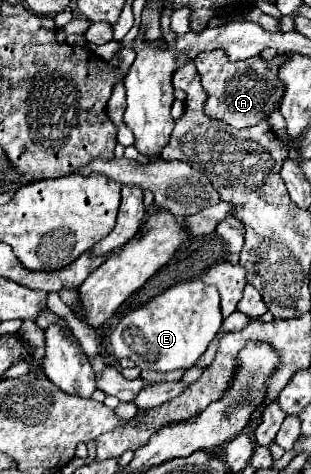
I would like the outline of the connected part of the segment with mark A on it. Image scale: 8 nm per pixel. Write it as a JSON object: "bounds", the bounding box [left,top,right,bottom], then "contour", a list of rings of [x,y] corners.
{"bounds":[194,49,286,129],"contour":[[[214,49],[198,55],[194,63],[202,77],[202,87],[208,93],[204,103],[204,113],[208,117],[224,121],[236,129],[244,129],[268,119],[270,113],[280,107],[284,97],[284,83],[278,79],[278,69],[282,63],[286,63],[284,55],[276,55],[270,61],[258,55],[244,61],[230,61],[222,49]]]}

